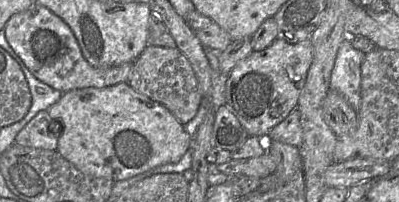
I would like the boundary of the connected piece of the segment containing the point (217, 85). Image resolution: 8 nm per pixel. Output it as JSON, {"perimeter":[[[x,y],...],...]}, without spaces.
{"perimeter":[[[206,50],[206,55],[212,70],[212,87],[208,97],[202,97],[202,102],[195,117],[183,125],[184,130],[193,138],[198,127],[209,111],[216,110],[226,104],[225,85],[227,76],[222,74],[219,67],[219,53]]]}

